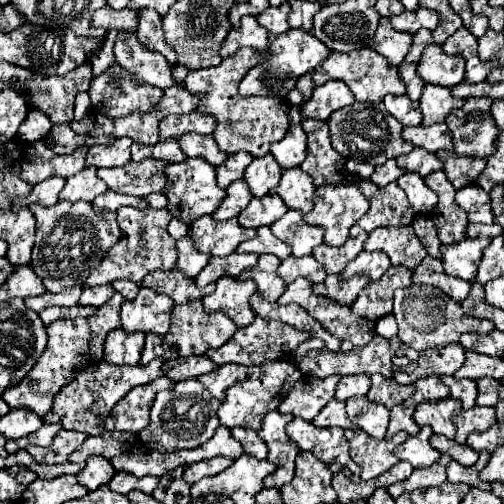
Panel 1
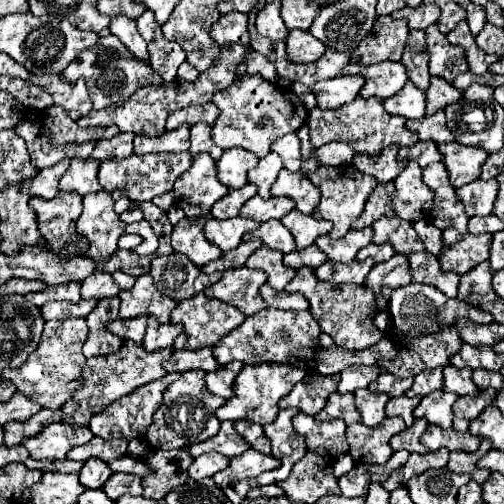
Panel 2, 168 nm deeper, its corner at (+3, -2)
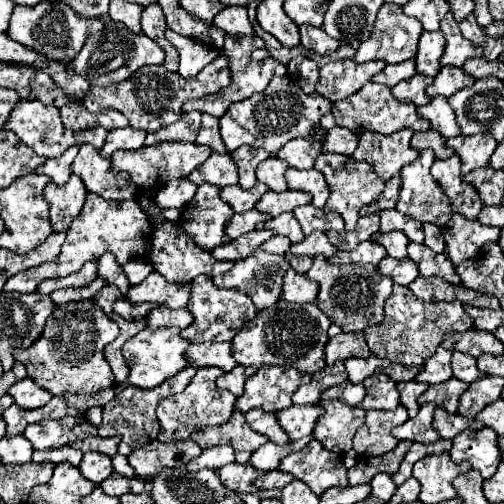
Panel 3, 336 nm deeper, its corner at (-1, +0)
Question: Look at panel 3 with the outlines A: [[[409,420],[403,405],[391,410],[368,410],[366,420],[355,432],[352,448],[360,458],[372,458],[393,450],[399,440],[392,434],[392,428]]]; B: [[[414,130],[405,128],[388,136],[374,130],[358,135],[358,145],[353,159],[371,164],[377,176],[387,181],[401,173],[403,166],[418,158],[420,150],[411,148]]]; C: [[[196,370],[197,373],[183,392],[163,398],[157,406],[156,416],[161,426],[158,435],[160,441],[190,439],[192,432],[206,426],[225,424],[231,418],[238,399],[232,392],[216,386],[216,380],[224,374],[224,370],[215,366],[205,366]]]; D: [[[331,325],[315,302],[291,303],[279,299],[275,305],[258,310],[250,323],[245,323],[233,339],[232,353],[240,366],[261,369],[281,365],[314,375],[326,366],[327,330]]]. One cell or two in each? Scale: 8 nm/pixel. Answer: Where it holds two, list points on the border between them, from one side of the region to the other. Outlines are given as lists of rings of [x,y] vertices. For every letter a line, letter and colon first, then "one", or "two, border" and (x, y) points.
A: one
B: one
C: one
D: one

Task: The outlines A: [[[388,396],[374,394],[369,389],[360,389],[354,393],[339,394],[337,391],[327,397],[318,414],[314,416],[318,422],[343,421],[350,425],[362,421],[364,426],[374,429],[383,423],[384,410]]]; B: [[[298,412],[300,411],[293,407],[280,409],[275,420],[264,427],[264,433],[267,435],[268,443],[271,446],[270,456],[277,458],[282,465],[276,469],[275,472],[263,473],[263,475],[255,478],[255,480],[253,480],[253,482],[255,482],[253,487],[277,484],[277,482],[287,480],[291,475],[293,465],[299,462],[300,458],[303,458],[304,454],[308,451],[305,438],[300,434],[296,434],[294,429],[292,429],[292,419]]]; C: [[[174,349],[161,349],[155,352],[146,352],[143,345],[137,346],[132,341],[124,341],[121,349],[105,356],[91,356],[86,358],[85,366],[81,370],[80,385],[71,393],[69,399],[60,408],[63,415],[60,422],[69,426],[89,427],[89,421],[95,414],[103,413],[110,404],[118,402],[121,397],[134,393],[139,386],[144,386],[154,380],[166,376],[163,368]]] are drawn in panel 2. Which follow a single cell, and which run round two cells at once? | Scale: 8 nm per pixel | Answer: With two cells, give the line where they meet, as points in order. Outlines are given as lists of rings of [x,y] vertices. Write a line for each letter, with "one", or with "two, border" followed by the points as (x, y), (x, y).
A: two, border (354, 393), (354, 406), (359, 413), (360, 420)
B: one
C: one

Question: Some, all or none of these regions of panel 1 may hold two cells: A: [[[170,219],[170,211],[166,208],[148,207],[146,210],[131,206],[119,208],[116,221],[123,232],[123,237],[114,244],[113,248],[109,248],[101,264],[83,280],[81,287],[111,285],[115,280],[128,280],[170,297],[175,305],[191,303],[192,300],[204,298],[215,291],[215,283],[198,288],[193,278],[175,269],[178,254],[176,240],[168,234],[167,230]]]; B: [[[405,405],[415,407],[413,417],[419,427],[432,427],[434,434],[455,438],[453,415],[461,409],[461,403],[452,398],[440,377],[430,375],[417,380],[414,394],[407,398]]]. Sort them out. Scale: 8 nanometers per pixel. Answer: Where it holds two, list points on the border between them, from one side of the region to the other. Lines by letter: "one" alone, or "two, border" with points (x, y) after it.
A: two, border (174, 269), (153, 269), (141, 280), (141, 284)
B: two, border (451, 395), (435, 401), (428, 399), (415, 407)

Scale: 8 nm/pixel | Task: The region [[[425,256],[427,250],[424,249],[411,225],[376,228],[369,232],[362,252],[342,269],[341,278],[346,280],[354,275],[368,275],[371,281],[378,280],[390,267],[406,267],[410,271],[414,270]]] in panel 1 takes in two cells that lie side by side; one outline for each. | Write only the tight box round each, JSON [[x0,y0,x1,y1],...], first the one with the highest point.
[[364,226,427,271],[341,249,393,281]]

